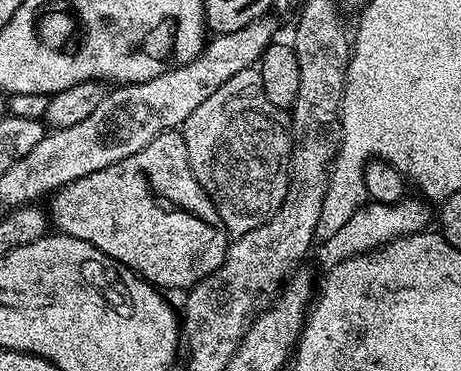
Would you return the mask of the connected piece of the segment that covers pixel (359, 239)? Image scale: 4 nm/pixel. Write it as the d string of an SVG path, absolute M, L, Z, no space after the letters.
M408 196L399 202L369 201L358 212L354 212L354 216L346 220L345 226L340 231L334 232L334 236L323 239L319 243L320 258L325 262L325 267L337 266L343 258L352 258L355 254L366 254L369 250L375 250L395 238L404 238L407 234L427 231L428 221L431 218L433 221L434 214L433 211L432 214L428 211L427 201L416 198Z

